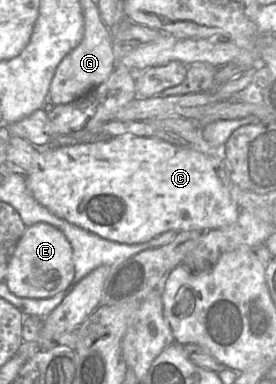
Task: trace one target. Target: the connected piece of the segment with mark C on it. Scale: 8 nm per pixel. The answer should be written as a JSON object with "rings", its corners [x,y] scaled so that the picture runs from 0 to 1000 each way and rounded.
{"rings":[[[482,349],[395,367],[141,385],[141,422],[91,464],[120,513],[181,552],[370,620],[449,635],[533,630],[605,602],[743,604],[819,591],[859,576],[870,549],[797,469],[768,404]]]}

